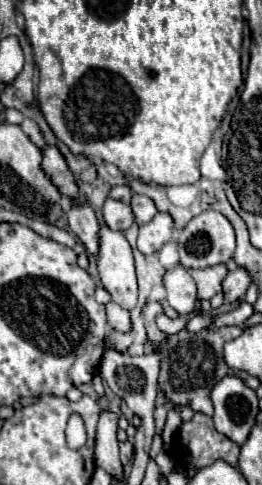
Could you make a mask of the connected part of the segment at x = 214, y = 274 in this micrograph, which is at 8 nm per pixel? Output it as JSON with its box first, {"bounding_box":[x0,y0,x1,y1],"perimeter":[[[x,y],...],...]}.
{"bounding_box":[190,264,228,300],"perimeter":[[[216,264],[212,268],[204,268],[204,270],[190,270],[192,278],[196,280],[198,286],[198,296],[208,296],[208,300],[218,294],[222,290],[222,280],[228,274],[226,264]]]}

